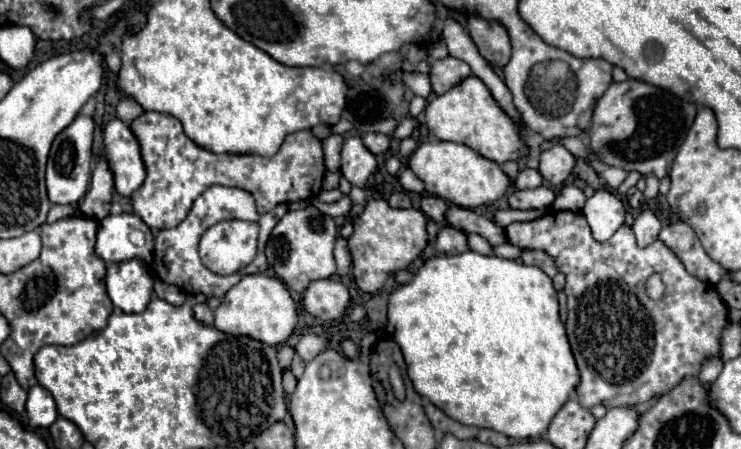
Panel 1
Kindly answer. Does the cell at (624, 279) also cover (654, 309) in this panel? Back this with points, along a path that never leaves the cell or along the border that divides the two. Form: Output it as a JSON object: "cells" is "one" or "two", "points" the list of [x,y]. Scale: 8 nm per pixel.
{"cells":"one","points":[[631,282],[635,290],[642,297]]}

